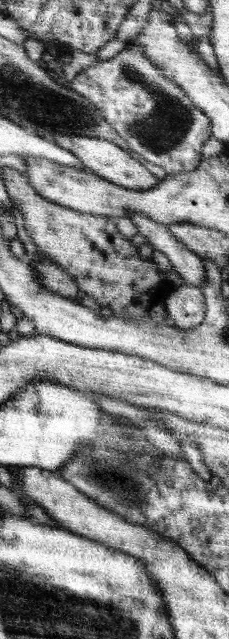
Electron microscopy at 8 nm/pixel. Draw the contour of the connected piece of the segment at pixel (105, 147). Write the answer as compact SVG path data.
M58 134L51 138L56 142L56 145L71 151L78 161L82 161L82 167L89 172L93 172L99 178L112 182L117 186L126 188L126 190L132 190L132 192L144 192L144 190L150 190L156 186L159 182L162 182L156 178L146 167L132 157L130 157L124 149L115 146L112 142L106 139L100 138L88 138L86 136L64 136L64 134Z

